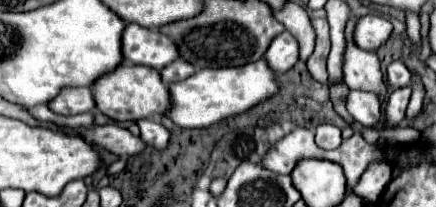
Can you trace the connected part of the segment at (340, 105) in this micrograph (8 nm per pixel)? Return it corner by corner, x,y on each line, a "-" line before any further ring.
332,81
332,83
328,83
328,89
330,89
330,101
332,101
332,105
334,105
334,109
342,115
342,117
346,117
346,121
348,123
352,123
352,117
348,115
348,111
346,111
346,95
348,95
348,87
346,87
346,83
342,83
342,81

